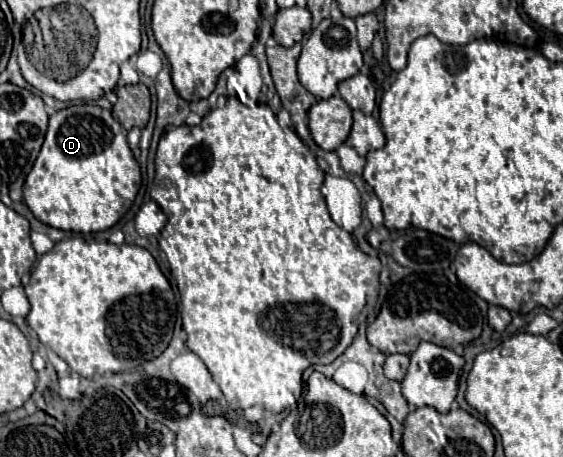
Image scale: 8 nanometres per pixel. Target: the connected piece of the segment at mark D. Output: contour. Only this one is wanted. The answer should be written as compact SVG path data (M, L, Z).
M74 104L50 116L42 150L24 182L24 202L44 224L72 232L100 232L112 228L132 206L142 176L126 142L126 130L112 112Z

